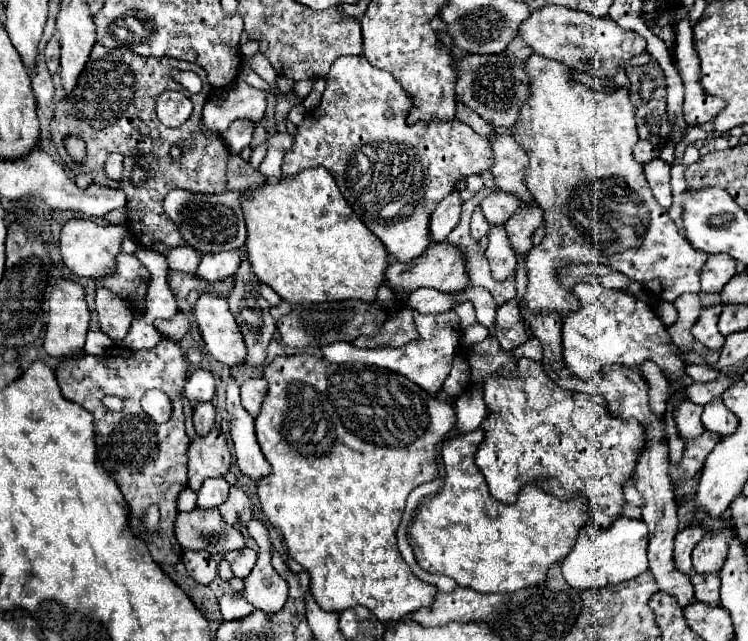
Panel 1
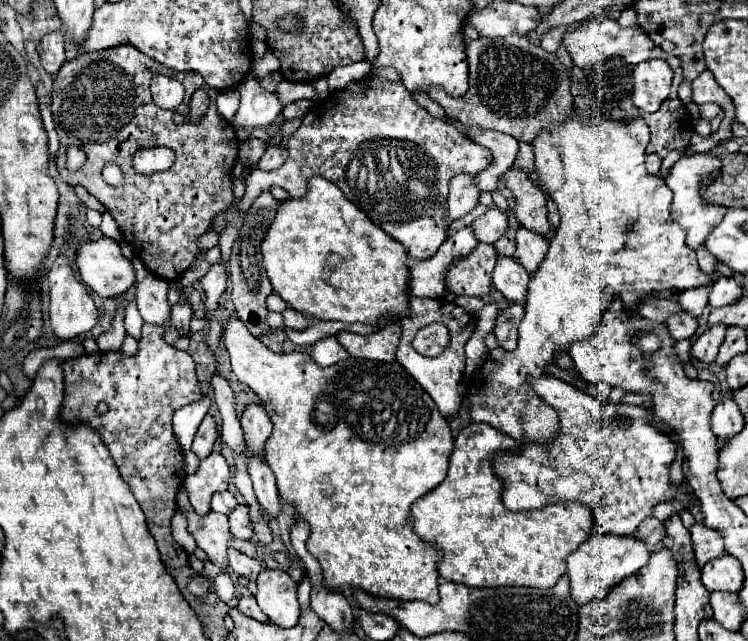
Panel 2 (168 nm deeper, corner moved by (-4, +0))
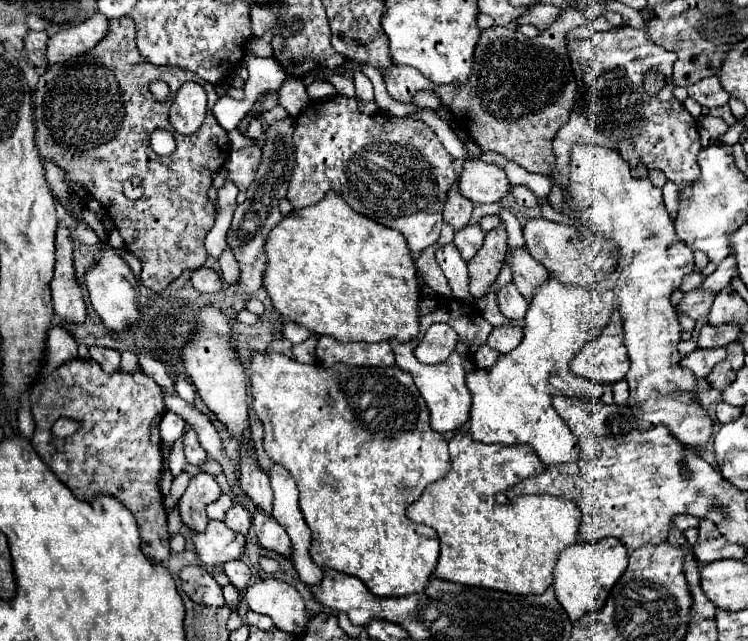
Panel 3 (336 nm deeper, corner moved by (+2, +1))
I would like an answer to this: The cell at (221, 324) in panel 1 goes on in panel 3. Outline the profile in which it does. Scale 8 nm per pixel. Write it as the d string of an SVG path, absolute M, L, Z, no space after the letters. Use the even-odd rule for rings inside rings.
M254 353L252 363L250 363L250 393L252 393L252 409L264 423L264 449L270 455L274 463L284 465L290 475L294 477L298 491L300 491L300 509L304 513L304 519L308 527L312 529L312 559L320 567L330 567L340 573L358 577L368 585L368 589L380 597L392 597L392 595L408 595L408 593L420 593L424 585L428 583L430 575L434 573L434 567L438 563L438 551L440 551L440 541L438 533L428 527L414 523L406 517L404 509L414 503L420 495L422 489L438 481L450 471L450 457L448 457L448 443L446 439L430 429L430 413L428 407L418 393L412 377L408 373L400 371L398 367L346 367L346 365L334 365L330 369L322 369L318 365L304 365L298 363L286 355L280 353Z

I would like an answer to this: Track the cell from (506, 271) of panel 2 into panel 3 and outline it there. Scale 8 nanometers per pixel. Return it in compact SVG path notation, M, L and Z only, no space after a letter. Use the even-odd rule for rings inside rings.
M506 285L498 291L498 307L506 319L524 319L528 301L518 293L516 285Z

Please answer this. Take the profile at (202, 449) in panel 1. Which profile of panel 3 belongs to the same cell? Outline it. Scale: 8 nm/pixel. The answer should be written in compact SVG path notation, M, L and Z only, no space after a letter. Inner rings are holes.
M198 473L196 477L192 477L186 493L178 501L182 523L196 533L204 533L206 525L208 525L206 505L216 501L220 497L220 493L222 491L214 477L210 477L206 473Z

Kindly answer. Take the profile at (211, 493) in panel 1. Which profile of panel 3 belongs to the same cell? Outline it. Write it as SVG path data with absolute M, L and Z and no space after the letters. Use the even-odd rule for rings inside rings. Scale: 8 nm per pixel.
M220 495L220 499L218 499L218 501L214 501L214 503L210 503L210 505L206 507L206 513L208 513L208 517L210 517L210 519L224 521L226 511L228 511L232 505L234 505L234 501L232 501L232 497L230 497L230 495Z

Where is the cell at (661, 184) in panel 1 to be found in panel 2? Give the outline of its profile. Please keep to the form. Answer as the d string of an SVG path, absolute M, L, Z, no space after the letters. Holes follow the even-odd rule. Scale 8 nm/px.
M692 150L686 152L684 158L680 158L668 172L668 176L664 176L666 186L674 192L674 202L672 202L672 220L676 224L680 224L686 230L686 242L690 248L696 248L700 244L704 244L706 234L710 234L710 230L722 220L722 214L726 214L724 206L712 206L702 202L698 186L702 178L708 176L716 176L720 170L720 160L716 156L710 154L694 154Z

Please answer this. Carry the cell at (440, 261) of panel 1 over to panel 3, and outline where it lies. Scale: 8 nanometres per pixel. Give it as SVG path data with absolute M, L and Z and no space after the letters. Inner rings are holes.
M500 223L492 231L486 233L482 249L476 253L476 257L468 263L470 273L470 293L474 299L484 297L490 291L490 285L496 281L506 255L506 239L508 233L504 225Z

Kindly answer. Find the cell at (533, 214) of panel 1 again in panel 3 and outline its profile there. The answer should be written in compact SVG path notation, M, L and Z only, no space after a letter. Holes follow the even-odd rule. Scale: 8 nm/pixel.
M512 249L510 267L514 273L514 285L526 301L532 301L536 289L548 279L548 271L526 249Z

